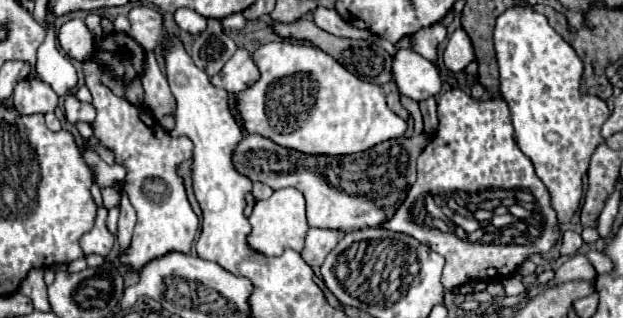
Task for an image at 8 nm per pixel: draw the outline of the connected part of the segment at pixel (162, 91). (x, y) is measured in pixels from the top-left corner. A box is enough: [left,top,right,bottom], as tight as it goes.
[141,51,175,119]

